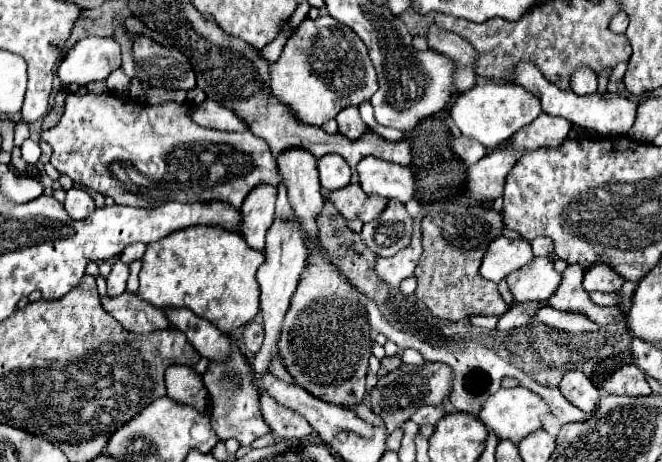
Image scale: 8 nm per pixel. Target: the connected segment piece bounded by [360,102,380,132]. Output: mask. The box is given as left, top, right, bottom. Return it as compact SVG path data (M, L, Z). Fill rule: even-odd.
M370 102L360 104L360 118L368 124L370 130L374 130L374 132L380 130L380 124L376 124L376 120L374 120L374 116L372 116L372 106L370 106Z

